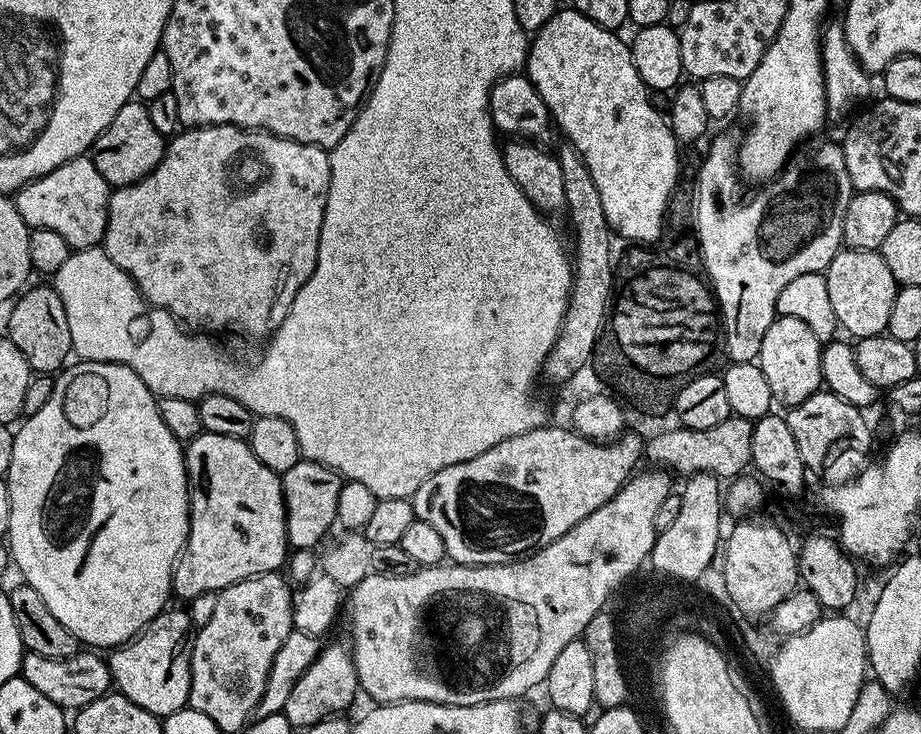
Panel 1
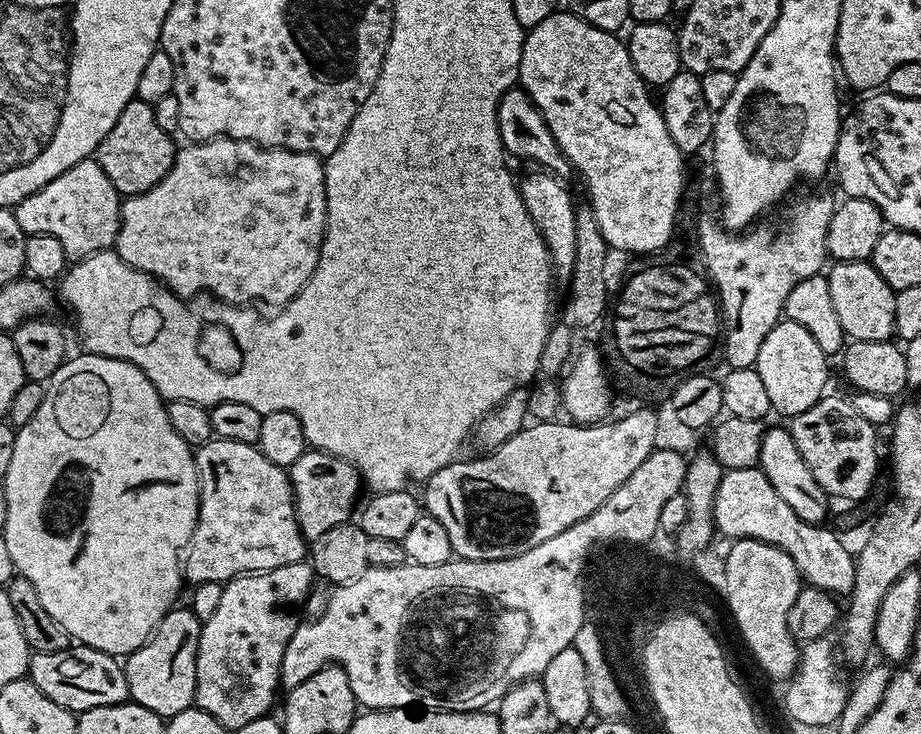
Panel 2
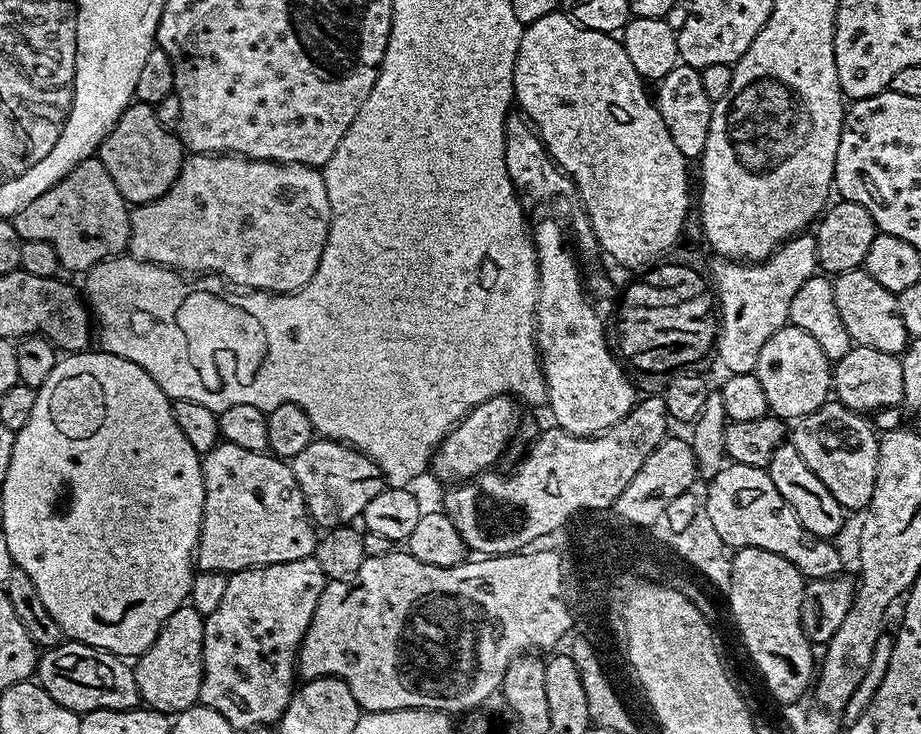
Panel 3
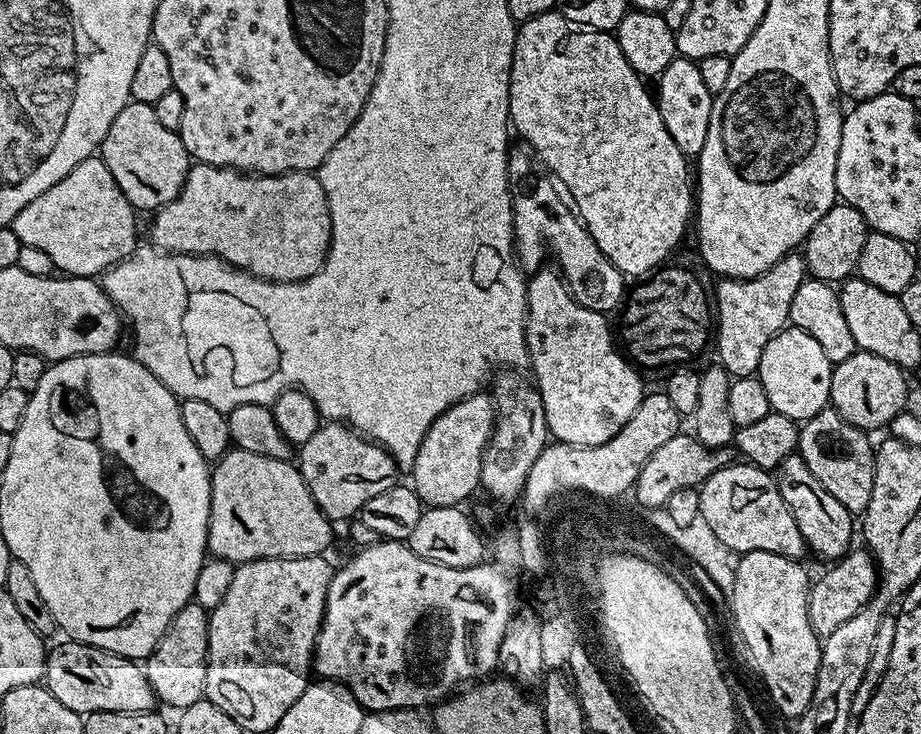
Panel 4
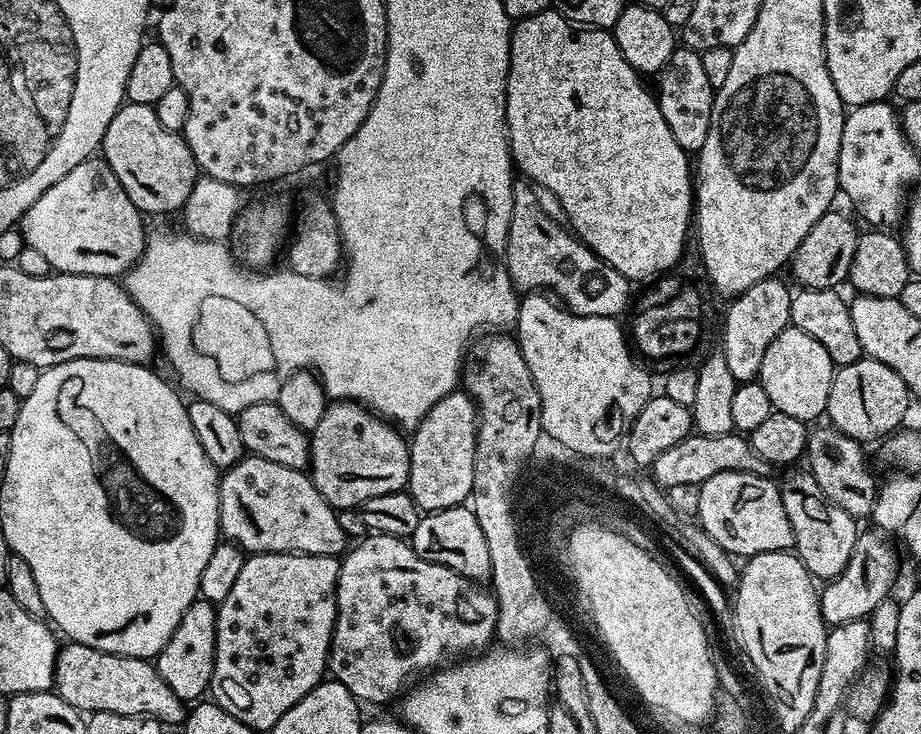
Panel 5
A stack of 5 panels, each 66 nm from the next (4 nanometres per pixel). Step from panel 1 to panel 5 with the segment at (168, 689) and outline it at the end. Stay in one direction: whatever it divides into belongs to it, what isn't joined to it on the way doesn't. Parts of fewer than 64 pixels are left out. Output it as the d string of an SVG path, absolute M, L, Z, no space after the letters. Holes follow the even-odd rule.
M197 598L182 614L182 622L174 630L170 642L155 657L156 669L162 674L166 686L185 702L196 702L209 691L216 657L216 609L217 605L203 598Z

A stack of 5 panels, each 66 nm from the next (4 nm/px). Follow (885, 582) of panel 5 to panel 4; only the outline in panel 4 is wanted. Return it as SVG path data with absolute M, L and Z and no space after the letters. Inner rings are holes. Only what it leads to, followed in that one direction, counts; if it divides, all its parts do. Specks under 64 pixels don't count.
M853 547L840 557L820 577L811 581L808 589L808 613L814 634L825 638L837 630L842 623L858 614L876 592L877 566L872 553L863 547Z

